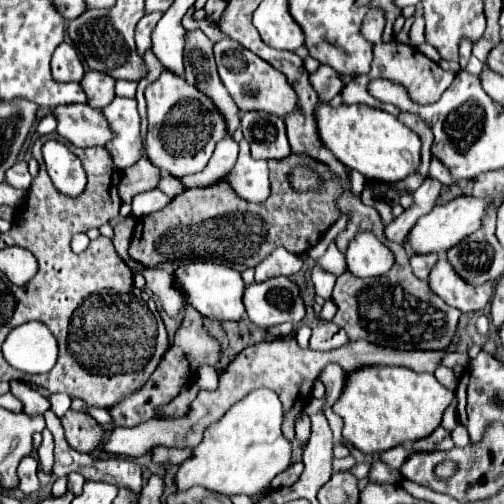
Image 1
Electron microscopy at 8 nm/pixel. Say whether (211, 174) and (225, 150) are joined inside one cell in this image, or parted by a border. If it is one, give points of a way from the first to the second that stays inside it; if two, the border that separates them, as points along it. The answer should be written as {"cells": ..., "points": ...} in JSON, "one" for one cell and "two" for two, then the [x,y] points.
{"cells":"one","points":[[217,162]]}

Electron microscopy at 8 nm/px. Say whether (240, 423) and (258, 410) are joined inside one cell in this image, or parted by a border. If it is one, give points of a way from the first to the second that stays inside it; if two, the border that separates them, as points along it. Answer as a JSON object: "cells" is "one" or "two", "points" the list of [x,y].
{"cells":"one","points":[[249,417]]}

